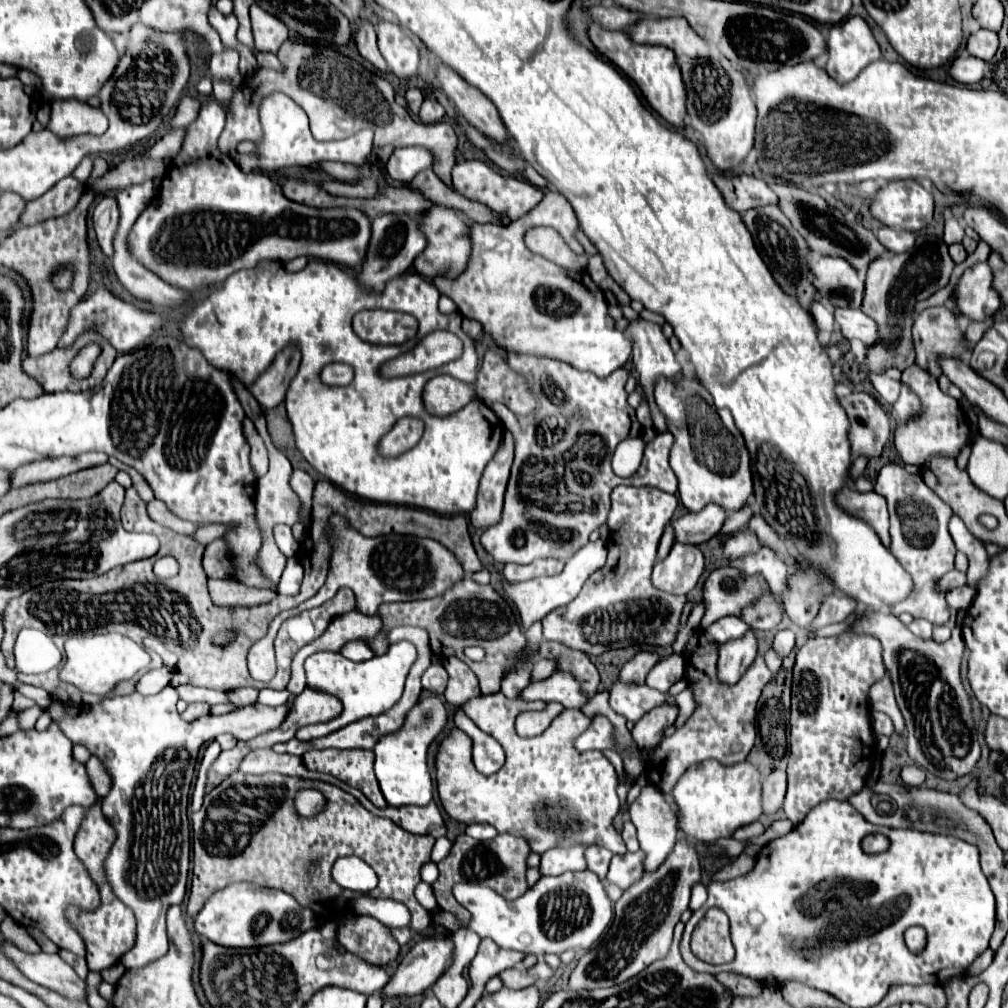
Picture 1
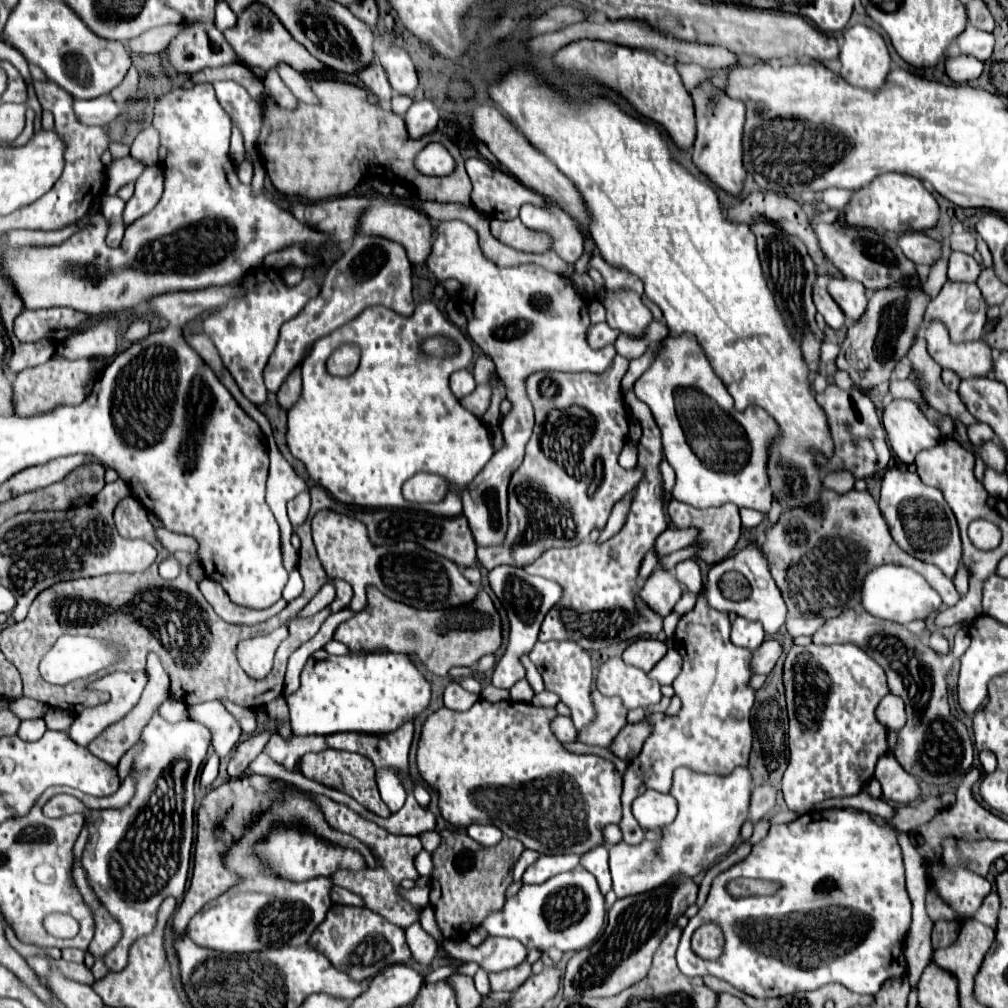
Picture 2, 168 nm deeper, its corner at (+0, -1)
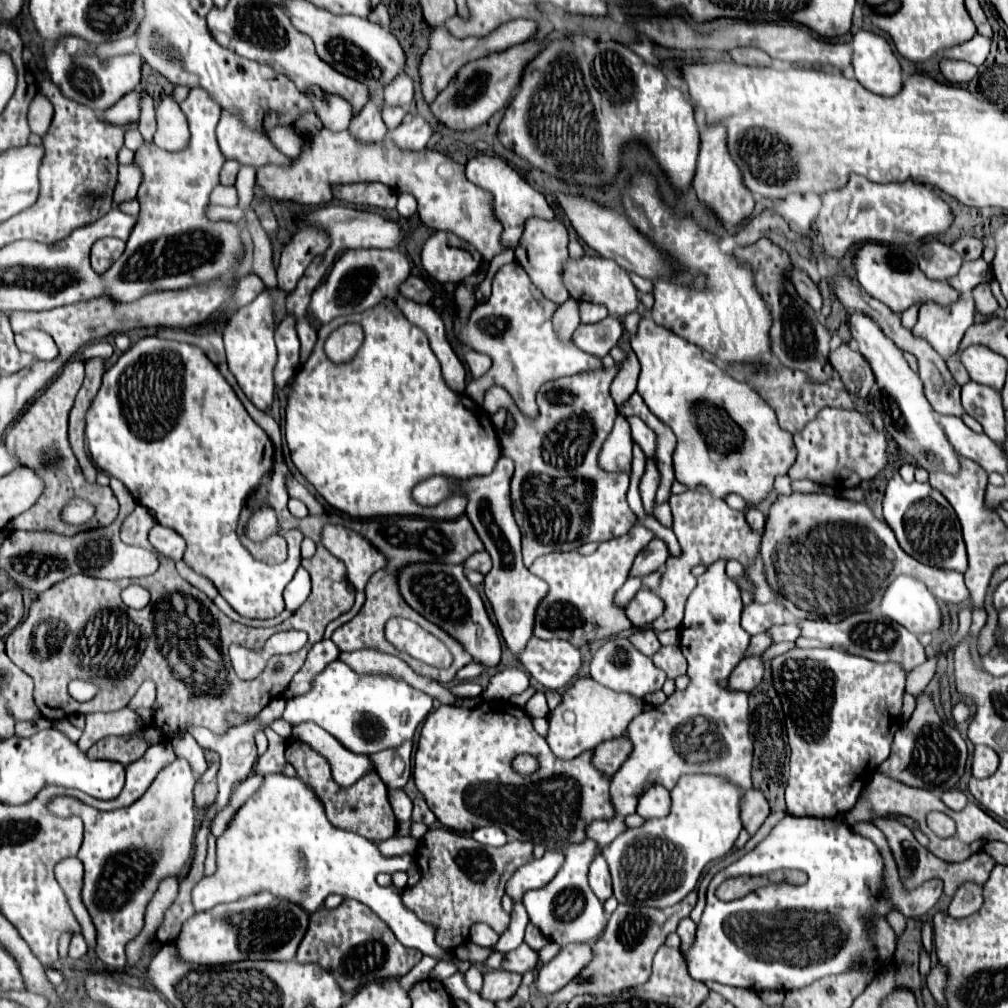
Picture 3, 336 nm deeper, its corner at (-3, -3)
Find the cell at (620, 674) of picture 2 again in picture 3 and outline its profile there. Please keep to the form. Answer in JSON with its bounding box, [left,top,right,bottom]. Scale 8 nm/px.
[591,636,667,698]

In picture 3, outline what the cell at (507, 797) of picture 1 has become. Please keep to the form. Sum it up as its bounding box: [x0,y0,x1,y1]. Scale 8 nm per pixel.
[413,700,615,850]

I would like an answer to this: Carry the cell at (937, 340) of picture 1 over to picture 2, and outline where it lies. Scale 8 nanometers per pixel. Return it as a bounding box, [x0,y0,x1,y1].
[926,322,994,378]

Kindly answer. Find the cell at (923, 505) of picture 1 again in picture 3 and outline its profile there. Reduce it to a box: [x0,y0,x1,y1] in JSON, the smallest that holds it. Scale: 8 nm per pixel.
[883,474,967,570]

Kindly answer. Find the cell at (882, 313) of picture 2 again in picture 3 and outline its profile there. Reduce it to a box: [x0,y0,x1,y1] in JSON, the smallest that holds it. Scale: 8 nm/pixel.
[829,344,875,398]

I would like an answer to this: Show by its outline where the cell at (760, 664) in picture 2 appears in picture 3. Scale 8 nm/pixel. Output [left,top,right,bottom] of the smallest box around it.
[729,656,765,692]

